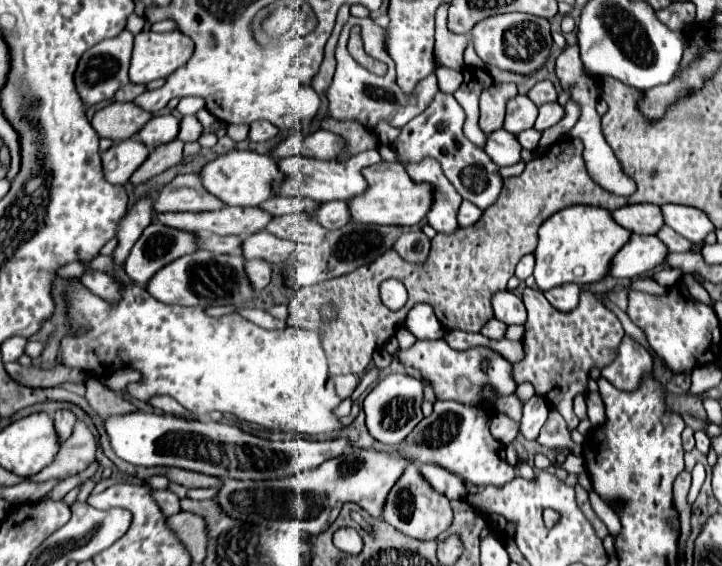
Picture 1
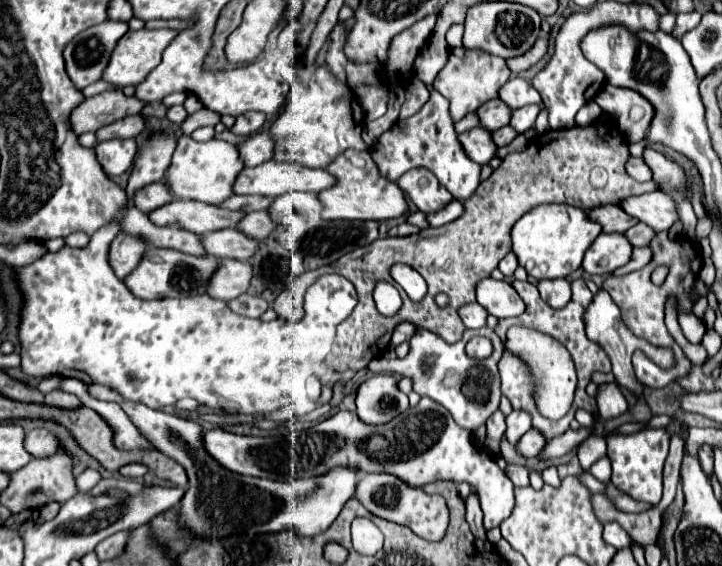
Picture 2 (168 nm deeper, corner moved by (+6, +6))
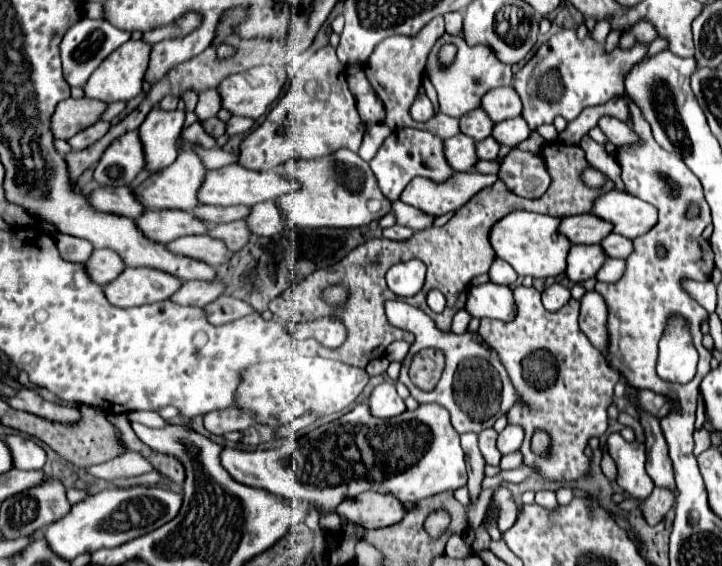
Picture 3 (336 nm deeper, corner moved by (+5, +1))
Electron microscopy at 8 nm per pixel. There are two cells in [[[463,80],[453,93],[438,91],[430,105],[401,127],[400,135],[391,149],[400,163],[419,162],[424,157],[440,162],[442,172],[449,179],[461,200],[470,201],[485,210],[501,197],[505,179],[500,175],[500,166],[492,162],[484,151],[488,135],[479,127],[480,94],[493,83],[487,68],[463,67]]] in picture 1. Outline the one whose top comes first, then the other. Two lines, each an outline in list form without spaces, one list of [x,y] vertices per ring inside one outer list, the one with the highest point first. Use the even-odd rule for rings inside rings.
[[[463,67],[463,80],[458,90],[453,93],[459,106],[465,111],[463,123],[464,135],[471,143],[483,148],[488,140],[488,135],[479,127],[479,100],[480,94],[493,83],[492,76],[487,68]]]
[[[438,91],[430,105],[401,127],[400,135],[391,149],[396,153],[400,163],[419,162],[424,157],[434,158],[440,162],[442,172],[449,179],[461,200],[470,201],[485,210],[501,197],[505,179],[500,175],[500,166],[492,162],[484,148],[477,147],[467,139],[463,132],[465,111],[451,93]]]

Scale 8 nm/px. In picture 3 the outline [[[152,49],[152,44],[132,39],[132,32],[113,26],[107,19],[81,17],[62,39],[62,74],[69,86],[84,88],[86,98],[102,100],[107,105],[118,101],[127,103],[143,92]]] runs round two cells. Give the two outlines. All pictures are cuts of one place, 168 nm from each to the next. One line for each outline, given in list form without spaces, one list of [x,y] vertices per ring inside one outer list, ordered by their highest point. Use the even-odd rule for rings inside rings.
[[[81,17],[66,31],[60,45],[60,58],[62,61],[62,74],[71,87],[84,88],[93,71],[109,57],[114,50],[132,39],[132,32],[121,30],[111,24],[107,19],[91,19]]]
[[[129,39],[114,50],[113,53],[103,60],[103,63],[93,71],[84,86],[86,98],[102,100],[106,104],[122,101],[127,103],[131,98],[139,96],[143,92],[143,80],[149,68],[150,54],[153,45],[144,42],[143,39]]]

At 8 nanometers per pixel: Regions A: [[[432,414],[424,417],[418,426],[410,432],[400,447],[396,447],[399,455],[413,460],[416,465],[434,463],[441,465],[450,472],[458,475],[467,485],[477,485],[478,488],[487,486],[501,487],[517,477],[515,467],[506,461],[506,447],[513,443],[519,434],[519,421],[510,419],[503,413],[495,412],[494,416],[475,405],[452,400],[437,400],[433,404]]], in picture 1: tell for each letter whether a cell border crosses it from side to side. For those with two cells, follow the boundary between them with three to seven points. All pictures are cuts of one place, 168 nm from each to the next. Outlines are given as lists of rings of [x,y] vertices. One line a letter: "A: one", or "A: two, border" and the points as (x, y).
A: two, border (493, 416), (489, 424), (489, 430), (495, 438), (505, 445)

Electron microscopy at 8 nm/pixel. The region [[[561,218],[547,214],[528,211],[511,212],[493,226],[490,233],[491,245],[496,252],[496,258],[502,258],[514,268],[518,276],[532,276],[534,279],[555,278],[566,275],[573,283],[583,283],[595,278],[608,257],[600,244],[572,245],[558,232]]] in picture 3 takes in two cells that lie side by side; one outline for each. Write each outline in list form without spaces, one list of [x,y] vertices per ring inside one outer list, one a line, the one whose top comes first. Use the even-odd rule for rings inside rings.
[[[528,211],[511,212],[505,218],[498,220],[490,233],[491,245],[496,252],[496,258],[502,258],[508,264],[511,264],[518,276],[532,276],[534,279],[542,278],[543,280],[561,276],[566,271],[566,258],[569,255],[569,249],[572,248],[572,243],[569,239],[564,237],[561,232],[558,232],[561,220],[559,217],[552,217],[547,214]]]
[[[600,244],[572,245],[566,258],[564,274],[573,283],[583,283],[595,278],[602,271],[607,260],[605,250],[602,249]]]

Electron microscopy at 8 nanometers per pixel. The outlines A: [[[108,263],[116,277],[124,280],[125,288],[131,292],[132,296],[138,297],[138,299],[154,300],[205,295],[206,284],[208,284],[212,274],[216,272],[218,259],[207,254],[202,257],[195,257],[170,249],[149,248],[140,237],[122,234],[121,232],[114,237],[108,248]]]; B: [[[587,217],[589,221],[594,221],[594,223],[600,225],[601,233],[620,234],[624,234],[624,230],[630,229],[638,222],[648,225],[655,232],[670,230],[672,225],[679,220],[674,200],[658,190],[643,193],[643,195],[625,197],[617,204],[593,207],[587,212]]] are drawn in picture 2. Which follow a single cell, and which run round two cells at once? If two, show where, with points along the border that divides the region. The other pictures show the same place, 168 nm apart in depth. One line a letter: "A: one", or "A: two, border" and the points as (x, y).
A: two, border (148, 247), (139, 258), (138, 264), (122, 279)
B: two, border (617, 203), (628, 215), (639, 221)

